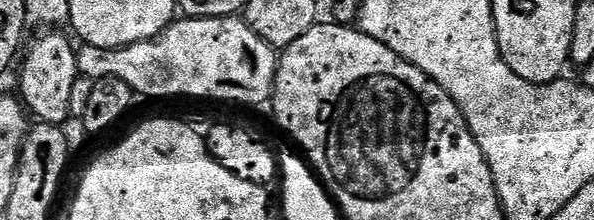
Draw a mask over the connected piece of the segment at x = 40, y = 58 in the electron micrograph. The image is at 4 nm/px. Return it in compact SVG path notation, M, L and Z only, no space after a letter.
M47 29L39 35L31 43L31 48L22 56L23 68L19 71L19 91L21 102L28 112L40 123L53 123L56 125L66 124L66 119L72 118L71 102L69 96L73 94L73 81L79 74L79 66L77 65L77 47L76 44L71 44L65 36L62 35L62 30Z

